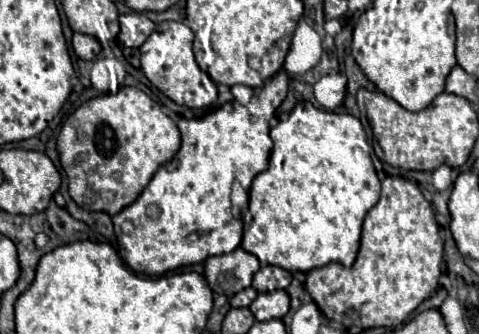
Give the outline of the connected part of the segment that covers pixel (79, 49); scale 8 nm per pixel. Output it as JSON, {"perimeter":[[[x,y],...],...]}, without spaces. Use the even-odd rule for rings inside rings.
{"perimeter":[[[74,33],[74,37],[72,37],[72,49],[74,49],[74,53],[80,59],[94,59],[100,53],[102,47],[94,37],[82,35],[82,33]]]}

